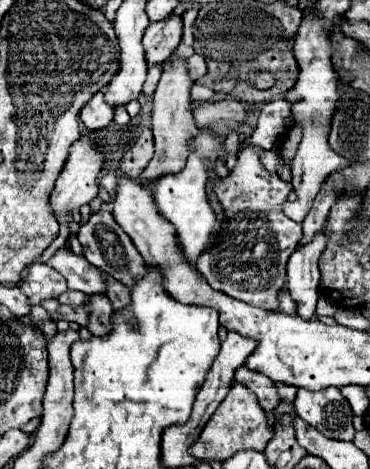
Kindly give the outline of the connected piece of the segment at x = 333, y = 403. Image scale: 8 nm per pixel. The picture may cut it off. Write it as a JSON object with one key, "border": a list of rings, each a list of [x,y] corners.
{"border":[[[327,387],[321,391],[299,389],[293,405],[295,413],[325,437],[337,441],[353,441],[353,413],[337,387]]]}

